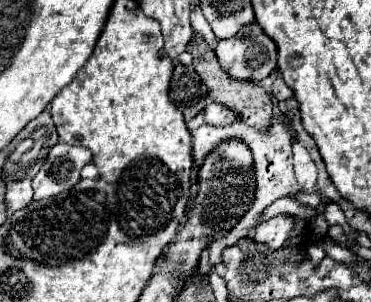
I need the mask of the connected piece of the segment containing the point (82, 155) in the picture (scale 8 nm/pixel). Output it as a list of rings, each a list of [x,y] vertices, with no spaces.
[[[57,142],[37,176],[33,178],[33,190],[35,200],[57,196],[59,192],[75,186],[79,182],[79,172],[85,164],[93,160],[91,150],[83,146],[69,146],[65,142]]]

